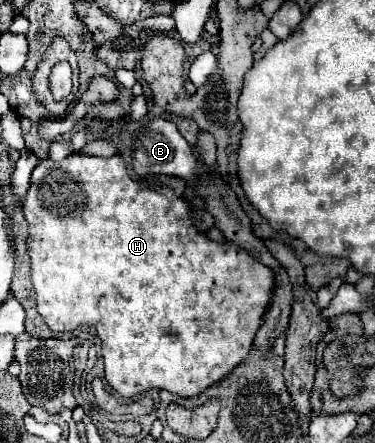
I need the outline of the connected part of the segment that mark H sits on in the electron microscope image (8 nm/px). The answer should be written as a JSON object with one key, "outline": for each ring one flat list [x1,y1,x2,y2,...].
{"outline":[[68,155,64,161,54,163,50,157,40,161,32,171,30,189,26,193,22,211,28,221,28,245,32,259,32,285,36,289,38,313,46,321,52,331,64,333,80,327,94,327,98,337,102,339,102,357,106,381,118,391,122,397,134,397,148,389,166,389,180,397,200,395,206,387,214,385,222,377,226,377,240,361,246,359,252,339,260,327,262,311,266,311,266,303,270,303,270,291,274,287,272,271,256,261,250,253,236,247,228,241,212,241,206,231,200,231,194,223,192,209,186,197,178,197,170,187,158,187,156,193,144,193,144,183,134,181,128,175,128,167,120,155,114,157,88,157,88,155]]}

